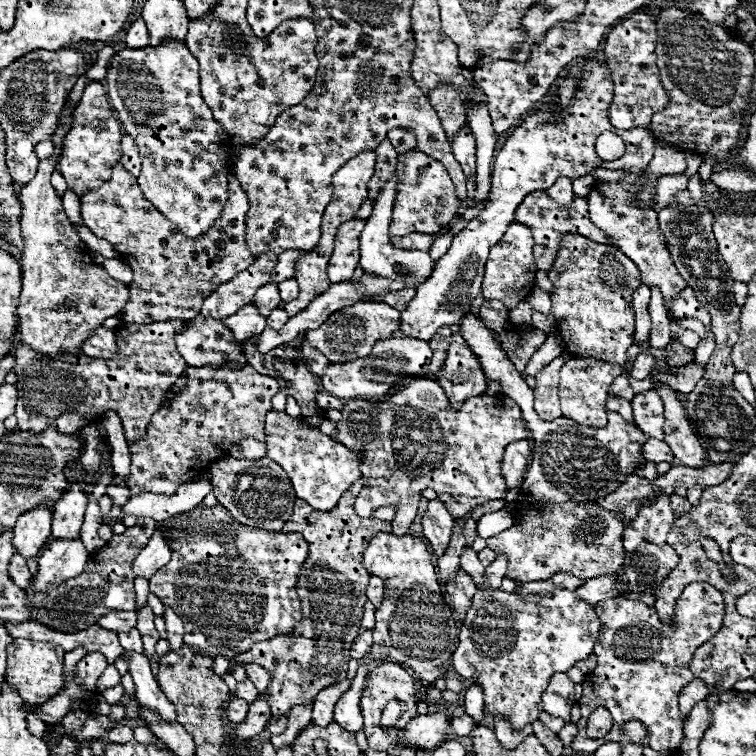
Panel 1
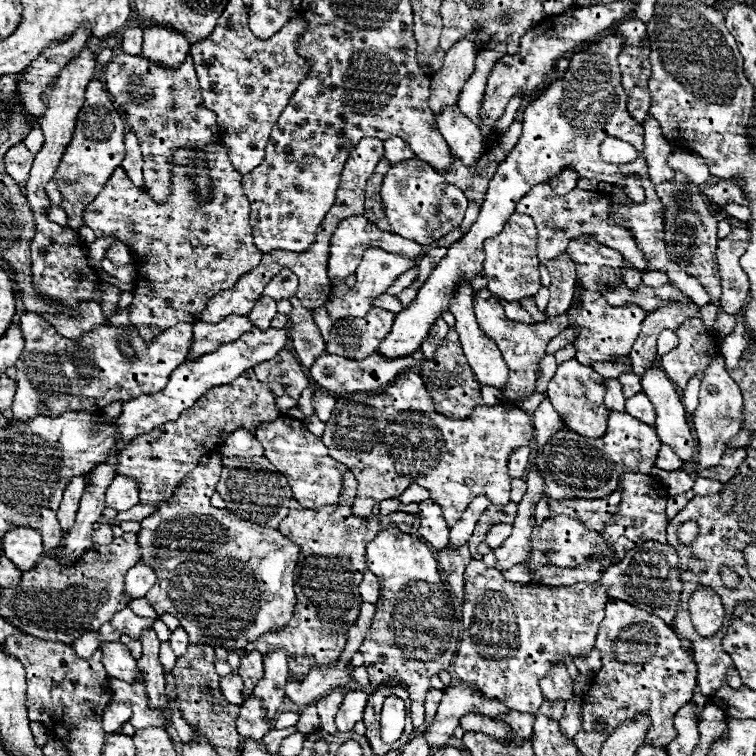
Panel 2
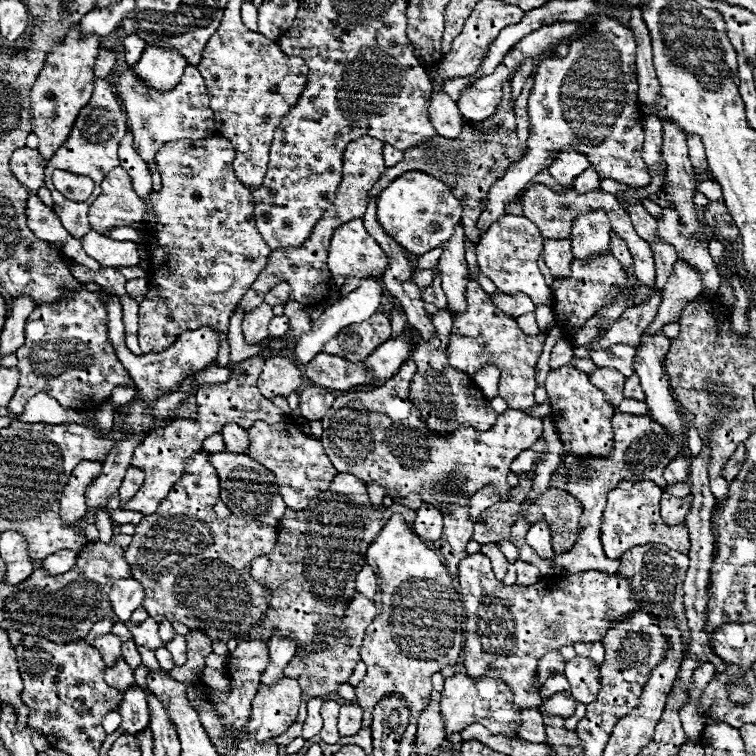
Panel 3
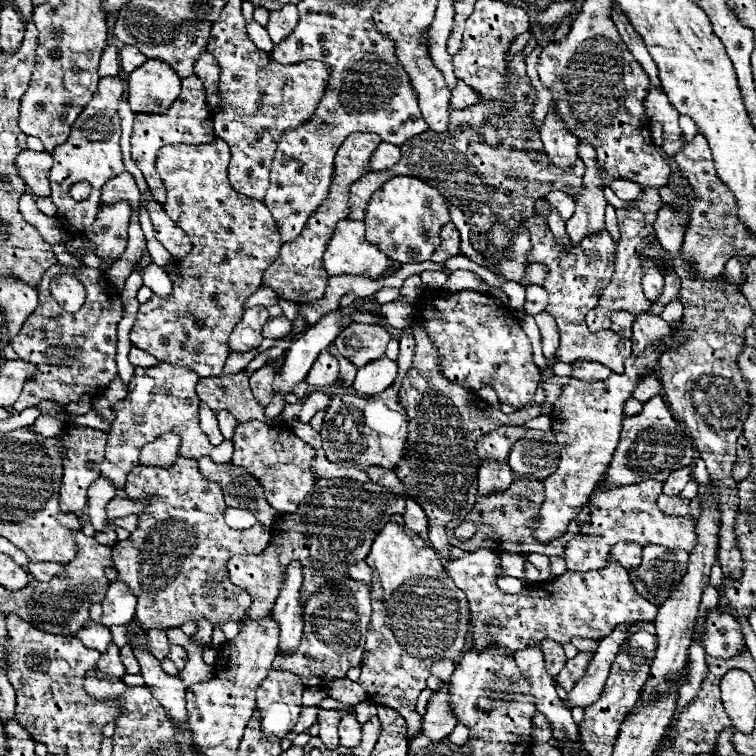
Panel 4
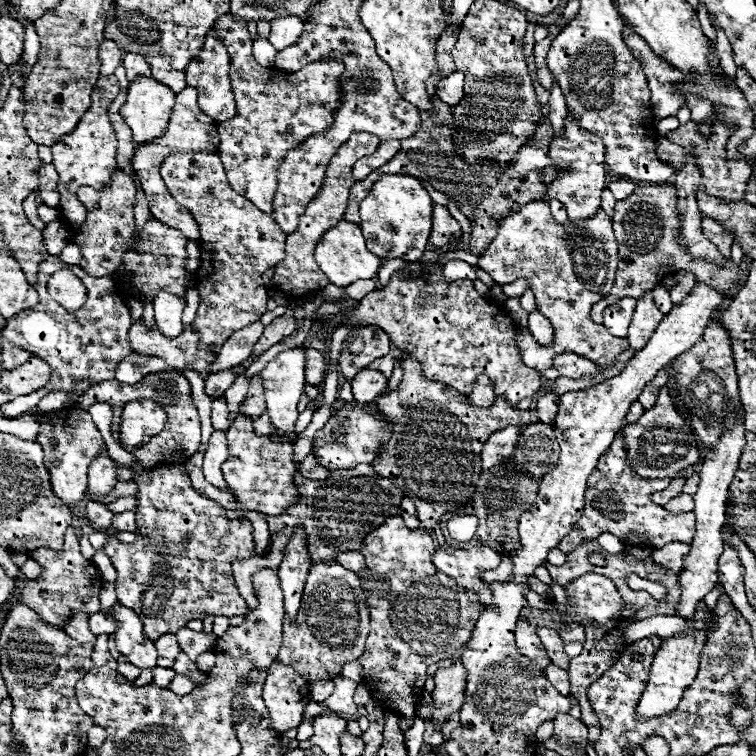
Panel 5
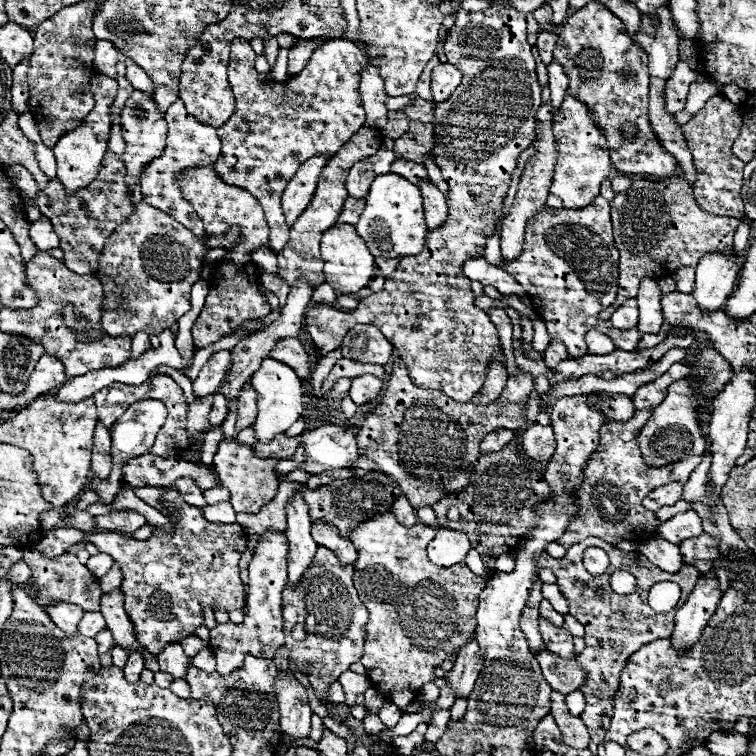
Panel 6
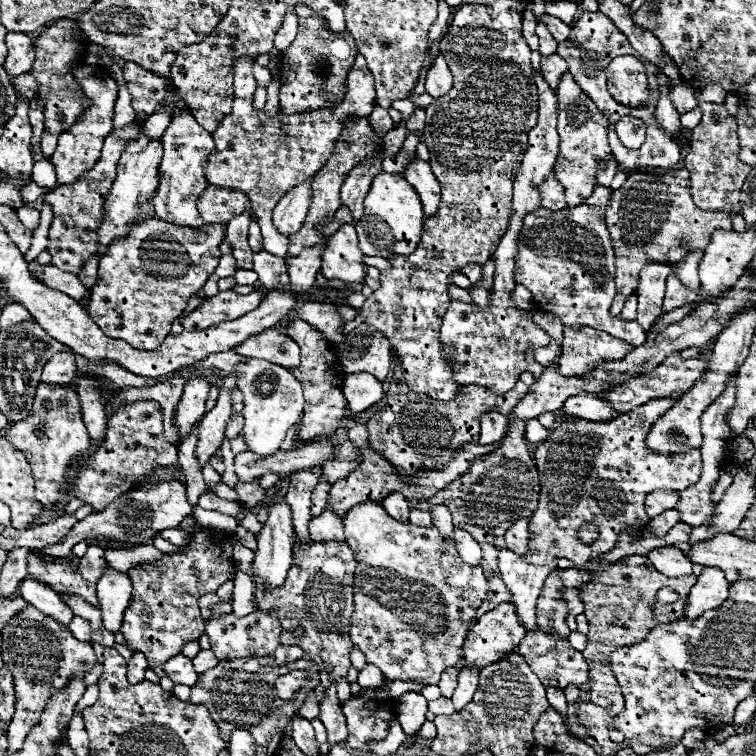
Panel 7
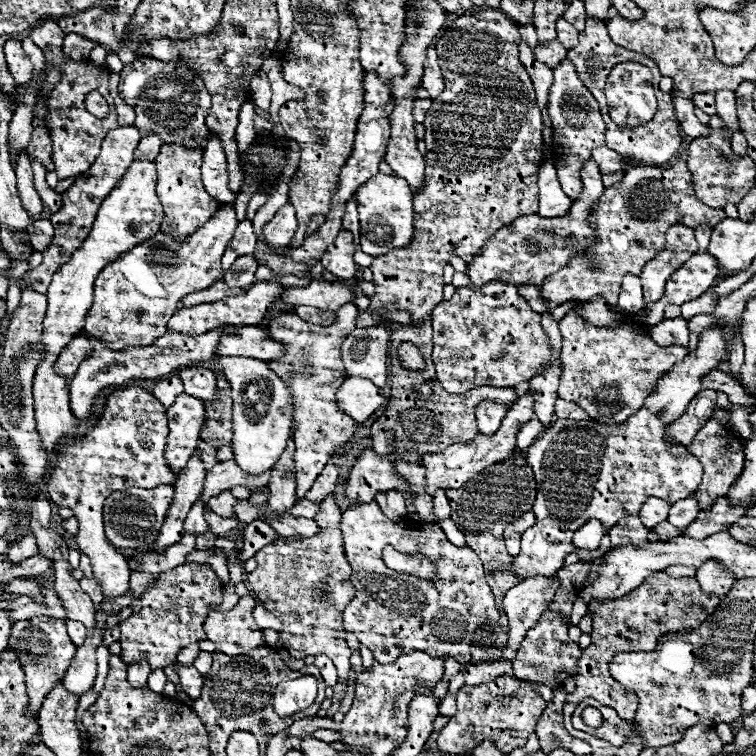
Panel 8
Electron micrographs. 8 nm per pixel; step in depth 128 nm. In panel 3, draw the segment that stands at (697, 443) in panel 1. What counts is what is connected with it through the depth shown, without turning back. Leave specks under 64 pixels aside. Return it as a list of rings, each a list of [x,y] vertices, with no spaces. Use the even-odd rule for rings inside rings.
[[[648,330],[642,332],[642,338],[640,338],[640,346],[636,348],[636,358],[634,358],[634,372],[640,376],[640,382],[642,382],[642,388],[646,392],[646,404],[648,404],[648,410],[652,414],[654,420],[658,420],[660,424],[664,424],[668,428],[668,432],[672,434],[672,438],[676,442],[684,442],[682,440],[682,414],[678,412],[678,402],[674,400],[672,396],[672,390],[668,386],[668,378],[664,374],[664,366],[662,366],[662,358],[666,356],[666,350],[670,348],[670,340],[660,332],[660,334],[650,334]]]

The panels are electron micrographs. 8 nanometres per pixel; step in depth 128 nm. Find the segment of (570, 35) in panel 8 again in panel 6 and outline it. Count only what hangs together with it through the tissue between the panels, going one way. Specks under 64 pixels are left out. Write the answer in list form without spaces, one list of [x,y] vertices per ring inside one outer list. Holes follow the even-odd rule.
[[[540,6],[540,8],[536,10],[536,20],[538,20],[538,24],[540,24],[544,30],[548,30],[548,32],[558,32],[558,26],[552,24],[552,8],[550,8],[550,6]]]

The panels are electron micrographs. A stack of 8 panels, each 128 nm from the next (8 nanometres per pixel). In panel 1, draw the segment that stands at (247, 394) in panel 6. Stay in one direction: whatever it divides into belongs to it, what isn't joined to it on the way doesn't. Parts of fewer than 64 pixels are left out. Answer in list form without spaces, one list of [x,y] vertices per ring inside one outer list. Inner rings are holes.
[[[244,342],[242,346],[244,346],[244,352],[246,352],[246,360],[248,360],[248,364],[250,364],[254,370],[258,370],[260,374],[266,374],[266,376],[276,378],[278,384],[280,384],[280,390],[282,390],[284,394],[288,394],[288,396],[294,396],[294,400],[300,404],[302,416],[308,417],[304,418],[304,420],[306,420],[310,426],[318,426],[318,422],[324,420],[324,410],[316,406],[316,392],[320,390],[320,386],[316,384],[314,376],[312,376],[310,370],[306,368],[306,362],[302,362],[300,352],[298,352],[296,348],[292,348],[292,346],[278,346],[278,348],[270,350],[268,356],[264,356],[264,354],[256,352],[256,348],[254,348],[252,342]]]

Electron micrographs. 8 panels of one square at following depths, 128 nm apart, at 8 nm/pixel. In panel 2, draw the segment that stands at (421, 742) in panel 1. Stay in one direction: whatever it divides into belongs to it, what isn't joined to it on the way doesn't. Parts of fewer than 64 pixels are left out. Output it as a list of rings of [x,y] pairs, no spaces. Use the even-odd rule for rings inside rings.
[[[464,684],[446,686],[444,698],[438,706],[438,714],[434,722],[426,728],[426,738],[430,746],[444,746],[448,738],[452,738],[456,726],[460,724],[460,718],[468,712],[476,712],[502,722],[500,716],[508,714],[508,706],[504,702],[494,702],[494,698],[486,698],[478,690],[470,690]]]

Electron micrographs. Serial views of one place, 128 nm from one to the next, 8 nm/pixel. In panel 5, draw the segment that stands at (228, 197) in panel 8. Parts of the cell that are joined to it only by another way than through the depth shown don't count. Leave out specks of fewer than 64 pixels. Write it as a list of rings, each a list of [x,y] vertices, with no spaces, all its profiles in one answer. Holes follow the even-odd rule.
[[[224,14],[214,22],[220,38],[230,54],[230,82],[236,96],[236,116],[218,124],[220,148],[226,178],[230,186],[252,200],[262,212],[272,214],[272,200],[278,188],[278,166],[286,150],[310,138],[310,134],[324,134],[334,120],[334,110],[340,104],[340,76],[344,62],[318,60],[298,72],[282,72],[278,68],[262,68],[252,56],[252,40],[244,20],[234,20]]]

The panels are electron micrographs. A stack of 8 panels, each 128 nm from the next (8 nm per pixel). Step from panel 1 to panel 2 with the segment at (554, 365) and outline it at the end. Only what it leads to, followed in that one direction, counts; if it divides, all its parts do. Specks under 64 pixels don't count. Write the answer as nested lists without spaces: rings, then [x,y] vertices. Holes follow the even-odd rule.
[[[544,398],[544,402],[534,412],[534,428],[536,428],[536,456],[542,452],[542,446],[550,442],[550,438],[564,428],[558,412],[552,408],[550,400]]]

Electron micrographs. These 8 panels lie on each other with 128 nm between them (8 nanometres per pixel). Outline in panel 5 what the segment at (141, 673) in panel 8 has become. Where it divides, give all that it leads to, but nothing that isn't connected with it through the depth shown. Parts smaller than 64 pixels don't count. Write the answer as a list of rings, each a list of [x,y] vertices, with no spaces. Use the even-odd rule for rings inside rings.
[[[120,656],[120,658],[118,658],[118,672],[120,672],[126,680],[130,680],[130,682],[132,682],[132,680],[136,680],[136,678],[138,678],[138,674],[140,674],[140,670],[138,670],[134,664],[130,664],[124,656]]]

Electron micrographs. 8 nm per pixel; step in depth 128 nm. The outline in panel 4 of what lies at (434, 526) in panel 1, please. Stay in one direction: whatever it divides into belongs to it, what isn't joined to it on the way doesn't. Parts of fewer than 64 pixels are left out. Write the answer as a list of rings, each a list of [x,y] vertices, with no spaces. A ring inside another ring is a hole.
[[[414,500],[406,502],[406,512],[402,516],[404,516],[404,524],[408,530],[412,530],[420,536],[424,536],[428,532],[428,518],[426,518],[424,510]]]

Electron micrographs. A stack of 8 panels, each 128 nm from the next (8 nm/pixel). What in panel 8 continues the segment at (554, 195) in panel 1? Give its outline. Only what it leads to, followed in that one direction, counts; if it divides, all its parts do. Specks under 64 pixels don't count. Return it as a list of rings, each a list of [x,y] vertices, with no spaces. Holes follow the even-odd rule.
[[[540,42],[536,48],[534,48],[534,56],[538,58],[538,62],[544,62],[548,64],[550,68],[558,66],[558,62],[562,62],[562,58],[566,58],[566,48],[562,46],[562,42]]]

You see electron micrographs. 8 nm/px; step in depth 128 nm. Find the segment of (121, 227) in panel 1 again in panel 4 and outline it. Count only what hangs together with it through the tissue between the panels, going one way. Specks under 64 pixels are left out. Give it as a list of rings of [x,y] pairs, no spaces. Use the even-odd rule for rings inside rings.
[[[222,140],[212,144],[164,146],[156,170],[166,186],[166,214],[188,234],[192,252],[180,260],[182,282],[170,300],[152,296],[140,306],[130,330],[130,342],[160,362],[186,366],[200,378],[220,374],[228,358],[228,338],[240,322],[246,300],[262,286],[264,270],[278,258],[282,238],[270,210],[230,188],[226,168],[230,148]],[[122,172],[118,178],[112,178],[102,186],[102,204],[114,204],[118,200],[126,200],[134,210],[138,210],[138,186],[130,172]]]

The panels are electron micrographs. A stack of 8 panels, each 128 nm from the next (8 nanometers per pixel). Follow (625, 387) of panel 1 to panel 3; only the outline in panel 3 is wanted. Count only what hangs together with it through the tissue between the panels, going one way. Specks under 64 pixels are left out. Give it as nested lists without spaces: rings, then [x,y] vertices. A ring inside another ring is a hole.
[[[632,374],[630,378],[626,378],[626,384],[624,384],[624,398],[632,398],[632,400],[644,400],[646,394],[640,386],[640,380],[636,374]]]

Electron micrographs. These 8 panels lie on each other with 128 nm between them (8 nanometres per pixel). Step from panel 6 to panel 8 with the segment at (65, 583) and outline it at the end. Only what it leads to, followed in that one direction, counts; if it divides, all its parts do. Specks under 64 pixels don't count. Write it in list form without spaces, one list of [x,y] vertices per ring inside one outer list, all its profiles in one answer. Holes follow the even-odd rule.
[[[82,578],[82,580],[80,580],[80,586],[82,586],[82,590],[92,598],[94,606],[98,608],[98,606],[102,604],[102,586],[100,586],[100,582],[94,580],[94,578]]]

